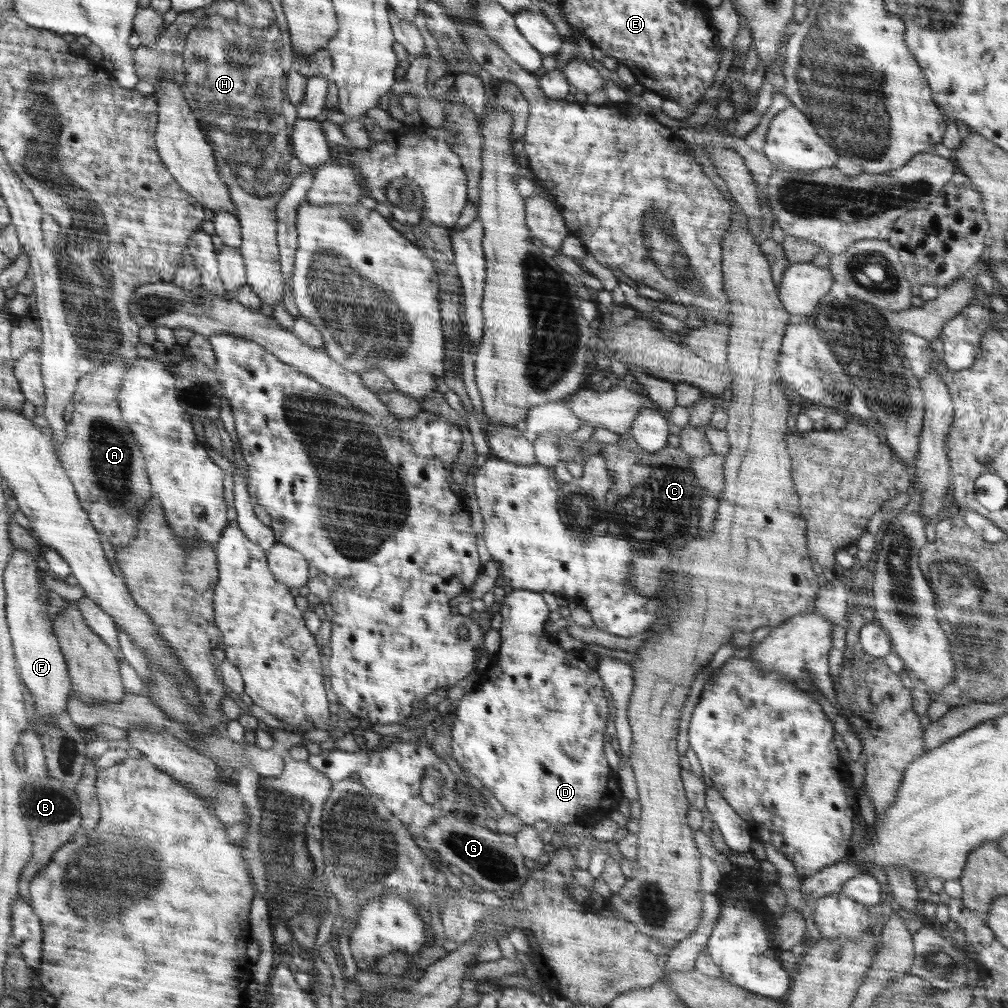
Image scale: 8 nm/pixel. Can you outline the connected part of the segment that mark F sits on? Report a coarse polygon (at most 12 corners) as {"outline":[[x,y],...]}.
{"outline":[[32,552],[7,568],[7,616],[34,716],[68,714],[71,677]]}

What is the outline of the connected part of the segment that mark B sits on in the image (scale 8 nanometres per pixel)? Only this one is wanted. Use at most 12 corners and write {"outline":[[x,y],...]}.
{"outline":[[50,776],[26,781],[22,818],[33,854],[19,878],[19,896],[55,852],[80,833],[75,789]]}

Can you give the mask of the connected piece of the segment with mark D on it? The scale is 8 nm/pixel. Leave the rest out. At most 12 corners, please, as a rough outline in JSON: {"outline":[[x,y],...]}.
{"outline":[[540,593],[460,701],[452,756],[526,825],[623,798],[597,669]]}

